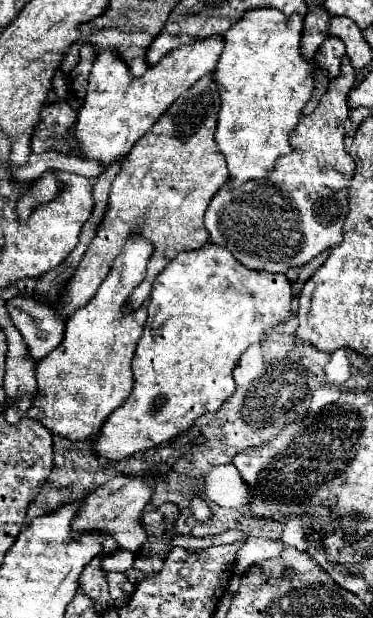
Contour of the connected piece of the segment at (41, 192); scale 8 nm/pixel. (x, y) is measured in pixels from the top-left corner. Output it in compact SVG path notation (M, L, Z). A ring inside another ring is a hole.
M52 171L42 173L42 177L32 183L32 189L24 197L20 197L20 201L16 205L18 217L20 219L26 219L30 215L30 209L34 209L40 203L52 201L56 197L56 193L58 193L58 187L60 187L58 185L58 179L54 177Z

